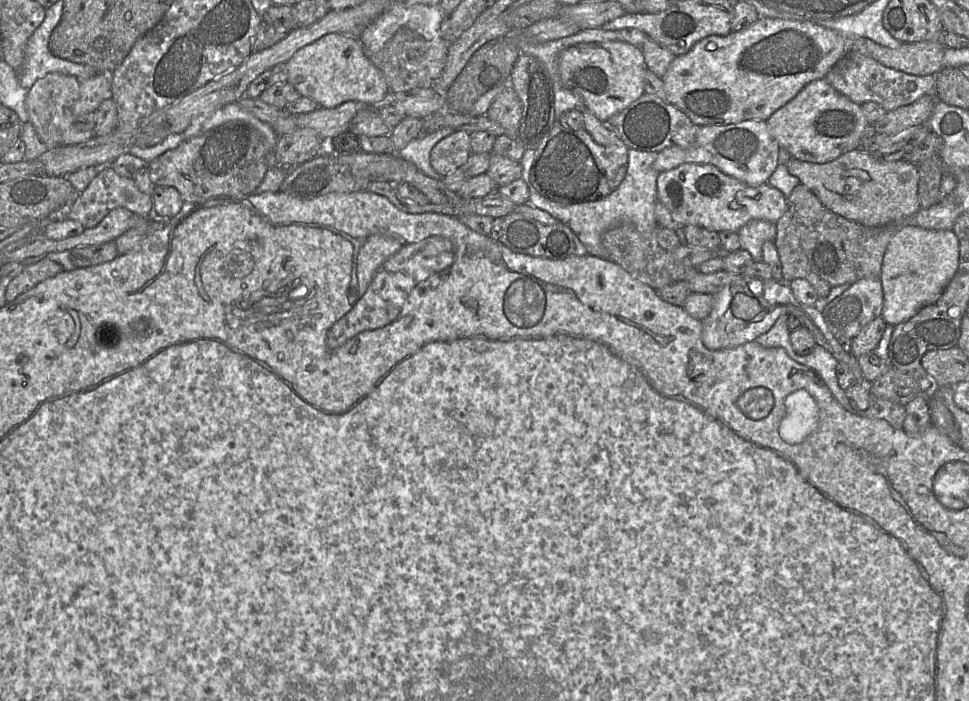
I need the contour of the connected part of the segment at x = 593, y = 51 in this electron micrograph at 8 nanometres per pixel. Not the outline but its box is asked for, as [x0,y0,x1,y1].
[558,41,647,121]

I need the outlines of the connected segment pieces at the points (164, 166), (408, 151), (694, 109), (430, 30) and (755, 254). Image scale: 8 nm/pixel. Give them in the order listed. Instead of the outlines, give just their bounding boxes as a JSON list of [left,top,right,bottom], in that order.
[[148,115,277,203],[398,127,456,181],[661,18,946,127],[358,2,450,94],[738,220,776,262]]

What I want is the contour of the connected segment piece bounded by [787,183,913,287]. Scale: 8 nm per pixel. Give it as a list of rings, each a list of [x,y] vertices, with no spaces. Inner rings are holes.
[[[801,183],[787,198],[796,221],[800,245],[813,272],[831,287],[853,284],[863,278],[880,278],[883,256],[894,234],[905,225],[913,225],[913,218],[900,224],[868,227],[852,222],[827,209]]]

